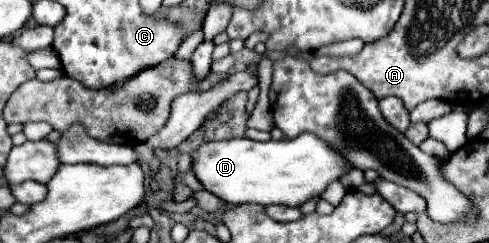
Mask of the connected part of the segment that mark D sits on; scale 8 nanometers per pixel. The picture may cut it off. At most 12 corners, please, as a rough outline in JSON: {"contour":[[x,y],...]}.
{"contour":[[315,134],[201,144],[229,204],[301,206],[349,168]]}

